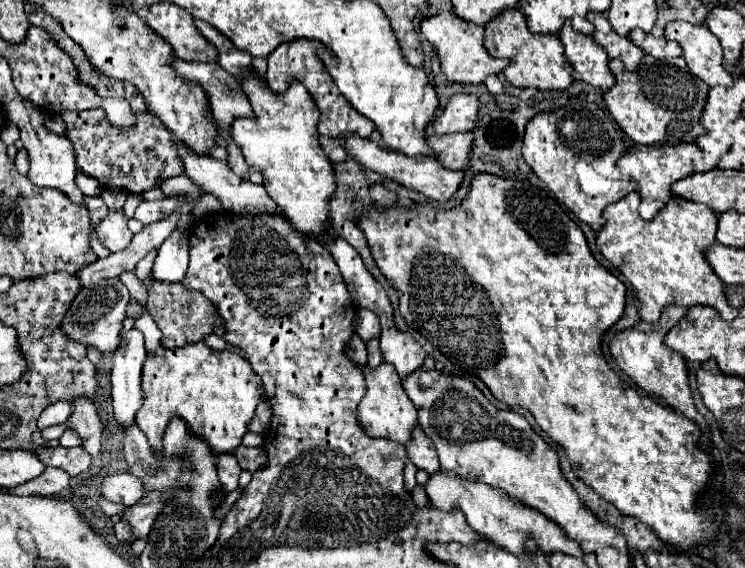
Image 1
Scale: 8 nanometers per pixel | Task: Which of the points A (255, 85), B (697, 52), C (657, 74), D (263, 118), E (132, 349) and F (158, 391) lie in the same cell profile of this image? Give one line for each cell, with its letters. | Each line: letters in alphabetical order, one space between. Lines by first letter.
A D
B
C
E
F

